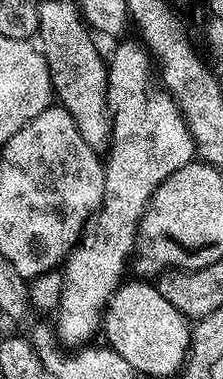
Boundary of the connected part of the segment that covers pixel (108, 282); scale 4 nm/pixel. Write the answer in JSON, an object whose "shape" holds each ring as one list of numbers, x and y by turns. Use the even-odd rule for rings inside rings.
{"shape":[[125,39,125,40,122,40,122,41,121,41,121,42,120,42,120,44,118,44,118,46,117,46,117,48,116,48,116,49,114,49,114,50,113,50,113,56,112,56,112,57,110,57,110,58,108,58,108,61,107,61,107,68,108,68,108,71,109,71,109,107,110,107,110,110,112,110,112,112,113,112,113,114,112,114,112,119,113,119,113,140,112,140,112,142,111,142,111,146,110,146,110,149,109,149,109,152,108,152,108,155,107,155,107,160,106,160,106,161,105,161,105,162,104,162,104,166,105,166,105,194,104,194,104,195,103,195,103,199,102,199,102,200,101,200,101,208,100,208,100,209,98,209,98,210,97,210,97,212,96,212,96,214,95,214,95,216,94,216,94,217,93,217,93,218,92,218,92,221,91,221,91,224,90,224,90,225,89,225,89,226,88,226,88,229,87,229,87,230,86,230,86,231,85,231,85,233,84,233,84,235,83,235,83,236,82,236,82,238,81,238,81,240,80,240,80,242,79,242,79,244,78,244,78,245,77,245,77,246,76,246,76,248,74,248,74,250,73,250,73,252,72,252,72,253,70,253,70,254,69,254,69,256,68,256,68,257,66,257,66,258,65,258,65,260,64,260,64,262,63,262,63,299,62,299,62,300,61,300,61,302,60,302,60,303,59,303,59,307,58,307,58,308,57,308,57,310,55,310,55,318,56,318,56,317,57,317,57,333,58,333,58,334,57,334,57,333,56,333,56,336,57,336,57,337,58,337,58,338,59,338,59,341,60,341,60,337,59,337,59,336,61,336,61,341,62,341,62,342,61,342,61,341,60,341,60,344,61,344,61,345,62,345,62,346,65,346,65,345,79,345,79,346,78,346,78,347,81,347,81,346,84,346,84,345,85,345,85,344,86,344,86,343,89,343,89,342,85,342,85,343,84,343,84,341,89,341,89,340,91,340,91,339,92,339,92,337,93,337,93,336,95,336,95,335,96,335,96,333,97,333,97,332,99,332,99,331,100,331,100,333,101,333,101,332,102,332,102,329,103,329,103,318,104,318,104,317,105,317,105,316,106,316,106,313,107,313,107,310,108,310,108,307,109,307,109,300,110,300,110,299,111,299,111,298,112,298,112,297,113,297,113,294,114,294,114,293,116,293,116,292,117,292,117,290,118,290,118,289,120,289,120,288,121,288,121,286,122,286,122,284,123,284,123,278,121,278,121,276,123,276,123,275,124,275,124,273,125,273,125,269,126,269,126,273,127,273,127,266,128,266,128,265,129,265,129,264,130,264,130,261,131,261,131,254,132,254,132,253,133,253,133,252,134,252,134,249,135,249,135,242,136,242,136,240,137,240,137,224,138,224,138,222,140,222,140,221,141,221,141,216,142,216,142,214,143,214,143,213,144,213,144,211,145,211,145,208,146,208,146,206,148,206,148,205,149,205,149,200,150,200,150,198,152,198,152,197,153,197,153,193,154,193,154,192,155,192,155,191,156,191,156,189,158,189,158,188,159,188,159,186,160,186,160,185,161,185,161,184,162,184,162,183,164,183,164,182,165,182,165,181,166,181,166,180,167,180,167,178,168,178,168,177,169,177,169,176,170,176,170,175,171,175,171,174,172,174,172,173,174,173,174,172,175,172,175,171,179,171,179,167,183,167,183,166,184,166,184,165,188,165,188,164,189,164,189,162,190,162,190,161,192,161,192,160,194,160,194,157,195,157,195,152,194,152,194,143,193,143,193,139,192,139,192,137,191,137,191,136,190,136,190,134,189,134,189,131,188,131,188,127,187,127,187,126,186,126,186,125,185,125,185,123,184,123,184,119,183,119,183,118,182,118,182,117,181,117,181,113,180,113,180,111,179,111,179,110,178,110,178,109,177,109,177,105,176,105,176,103,175,103,175,102,174,102,174,101,173,101,173,100,172,100,172,98,171,98,171,97,170,97,170,96,169,96,169,94,168,94,168,93,167,93,167,92,166,92,166,91,165,91,165,89,163,89,163,88,162,88,162,86,161,86,161,85,160,85,160,84,157,84,157,83,155,83,155,77,154,77,154,74,153,74,153,77,152,77,152,75,151,75,151,74,149,74,149,67,150,67,150,69,151,69,151,57,150,57,150,55,149,55,149,53,148,53,148,52,146,52,146,50,145,50,145,49,144,49,144,48,142,48,142,46,141,46,141,45,140,45,140,44,138,44,138,42,137,42,137,41,136,41,136,40,134,40,134,41,135,41,135,42,133,42,133,41,129,41,129,40,130,40,130,39]]}

